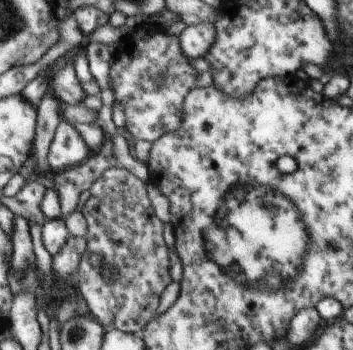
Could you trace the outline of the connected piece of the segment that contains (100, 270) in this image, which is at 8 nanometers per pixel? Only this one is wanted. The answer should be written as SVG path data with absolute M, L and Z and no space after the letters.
M126 168L108 170L91 189L91 199L83 208L89 224L89 252L81 263L78 292L82 294L90 309L90 314L98 320L106 331L120 330L126 333L143 332L157 318L162 294L172 284L170 274L170 250L164 238L165 223L157 217L151 200L148 184Z

